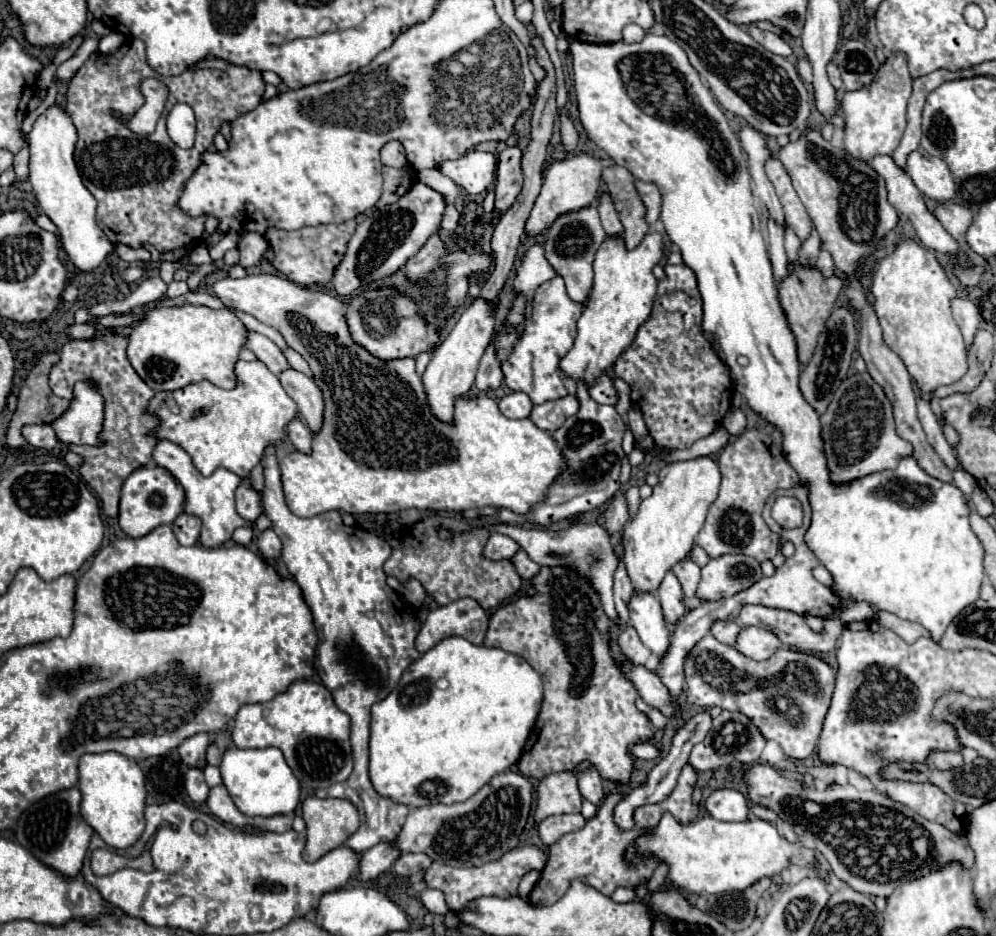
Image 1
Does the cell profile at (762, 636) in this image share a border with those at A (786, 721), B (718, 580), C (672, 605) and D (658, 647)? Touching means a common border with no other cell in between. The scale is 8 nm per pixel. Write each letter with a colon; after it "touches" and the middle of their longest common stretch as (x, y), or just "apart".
A: touches (751, 657)
B: apart
C: apart
D: apart

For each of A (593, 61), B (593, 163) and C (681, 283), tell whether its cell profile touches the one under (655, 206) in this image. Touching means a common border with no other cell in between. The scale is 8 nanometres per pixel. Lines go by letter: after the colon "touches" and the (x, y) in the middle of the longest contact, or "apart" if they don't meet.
A: touches (660, 194)
B: apart
C: apart

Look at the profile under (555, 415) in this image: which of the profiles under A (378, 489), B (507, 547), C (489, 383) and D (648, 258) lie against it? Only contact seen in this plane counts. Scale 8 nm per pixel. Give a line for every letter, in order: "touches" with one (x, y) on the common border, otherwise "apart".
A: touches (539, 427)
B: apart
C: apart
D: touches (567, 374)

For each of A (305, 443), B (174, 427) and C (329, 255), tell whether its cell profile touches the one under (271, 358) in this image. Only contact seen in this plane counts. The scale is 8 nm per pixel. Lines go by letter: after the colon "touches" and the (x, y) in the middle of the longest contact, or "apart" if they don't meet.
A: apart
B: touches (267, 367)
C: apart

